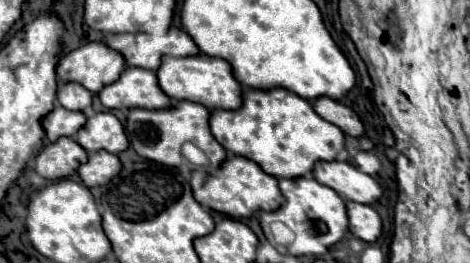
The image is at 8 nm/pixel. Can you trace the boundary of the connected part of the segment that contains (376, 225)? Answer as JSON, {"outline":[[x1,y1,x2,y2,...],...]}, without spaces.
{"outline":[[346,201,348,219,350,219,350,231,354,237,374,243,382,233,382,221,380,215,370,207,354,201]]}

